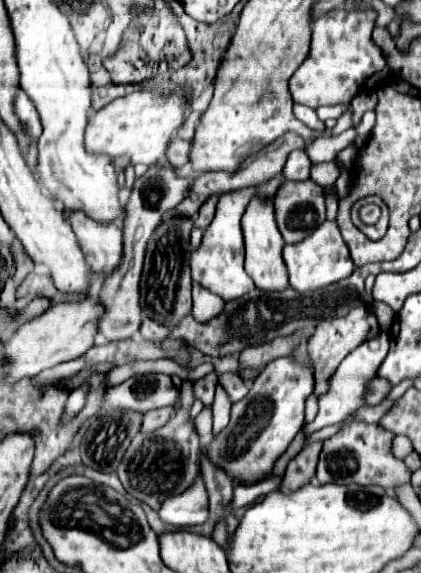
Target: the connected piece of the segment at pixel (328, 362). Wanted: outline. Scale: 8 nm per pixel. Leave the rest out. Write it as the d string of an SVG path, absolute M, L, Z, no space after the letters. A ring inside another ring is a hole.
M365 306L351 308L349 314L345 314L341 318L333 318L333 320L323 320L317 326L315 334L311 336L311 340L307 344L307 352L309 352L309 358L313 360L313 368L315 368L315 390L307 398L305 422L313 422L313 418L317 416L319 410L319 396L329 390L329 380L331 380L333 372L337 370L337 366L343 362L343 358L349 352L353 352L361 342L365 342L369 338L369 332L371 332L371 312Z

